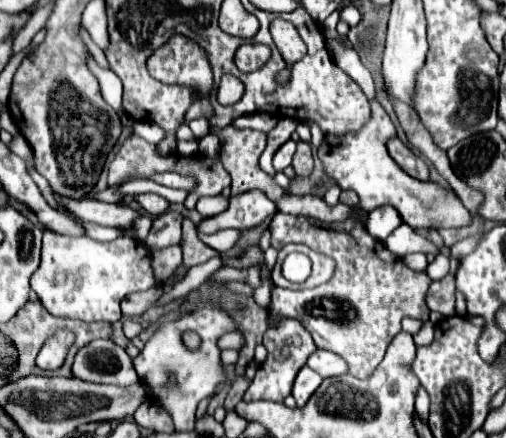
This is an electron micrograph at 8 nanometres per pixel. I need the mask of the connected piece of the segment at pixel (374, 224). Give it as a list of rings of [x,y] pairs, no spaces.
[[[378,206],[368,214],[368,234],[380,242],[384,242],[392,230],[402,224],[402,218],[394,206]]]

